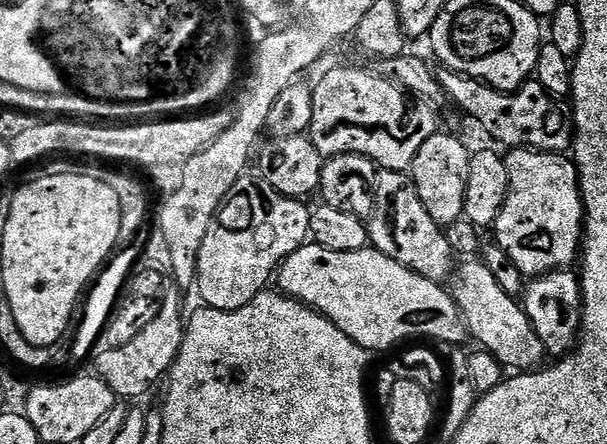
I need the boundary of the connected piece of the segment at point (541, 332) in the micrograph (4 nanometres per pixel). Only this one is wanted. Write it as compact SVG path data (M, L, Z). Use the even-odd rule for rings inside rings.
M571 269L552 270L533 277L524 287L522 305L534 332L538 332L538 340L542 340L549 355L564 356L575 347L582 325L584 295L580 292L579 277Z

